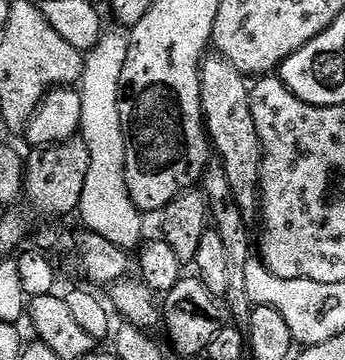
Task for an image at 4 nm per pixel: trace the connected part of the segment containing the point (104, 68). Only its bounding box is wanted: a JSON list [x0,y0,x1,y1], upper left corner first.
[78,23,144,251]

